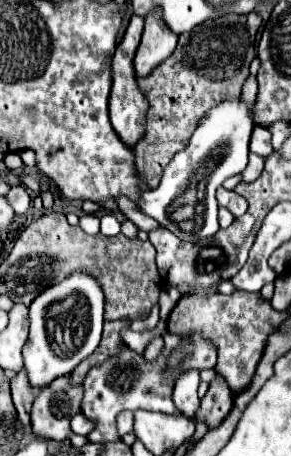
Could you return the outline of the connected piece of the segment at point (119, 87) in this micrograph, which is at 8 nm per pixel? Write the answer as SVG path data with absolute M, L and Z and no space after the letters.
M133 16L129 22L129 28L123 36L123 40L119 42L115 56L111 60L111 94L109 94L109 118L111 124L115 128L115 132L119 134L119 138L133 146L145 132L145 114L147 114L147 98L141 94L141 88L137 84L137 76L135 76L135 66L133 66L133 58L135 58L135 48L139 46L141 40L141 32L143 32L143 18L141 16Z

